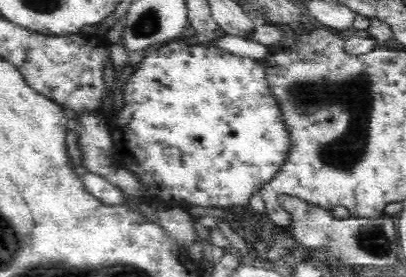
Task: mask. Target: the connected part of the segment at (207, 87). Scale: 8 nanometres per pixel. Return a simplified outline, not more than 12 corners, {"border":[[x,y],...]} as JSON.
{"border":[[148,47],[108,121],[154,209],[234,209],[293,141],[265,66]]}

